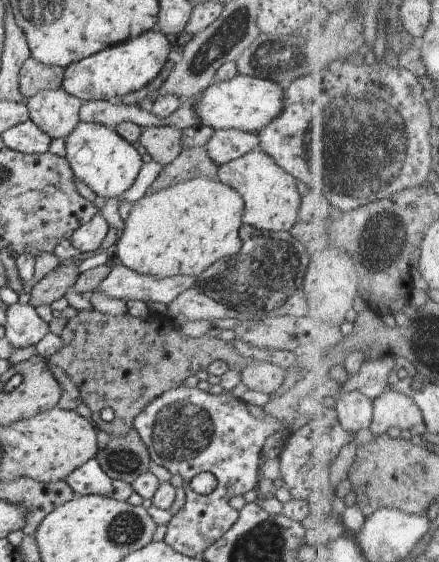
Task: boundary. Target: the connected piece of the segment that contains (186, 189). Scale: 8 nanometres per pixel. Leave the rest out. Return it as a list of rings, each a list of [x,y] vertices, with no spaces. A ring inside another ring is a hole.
[[[199,175],[197,178],[190,178],[190,180],[184,180],[184,182],[178,182],[178,184],[174,184],[174,186],[164,188],[164,190],[158,190],[157,192],[151,191],[150,196],[145,195],[141,200],[134,203],[132,210],[130,210],[130,216],[125,220],[124,227],[119,232],[118,240],[115,244],[118,263],[136,273],[149,275],[158,279],[174,277],[177,275],[196,278],[202,272],[205,272],[210,266],[214,265],[220,258],[230,257],[241,252],[242,242],[240,231],[243,226],[242,218],[244,208],[244,202],[234,188],[223,184],[221,181],[216,182],[216,180],[211,180],[202,175]]]

